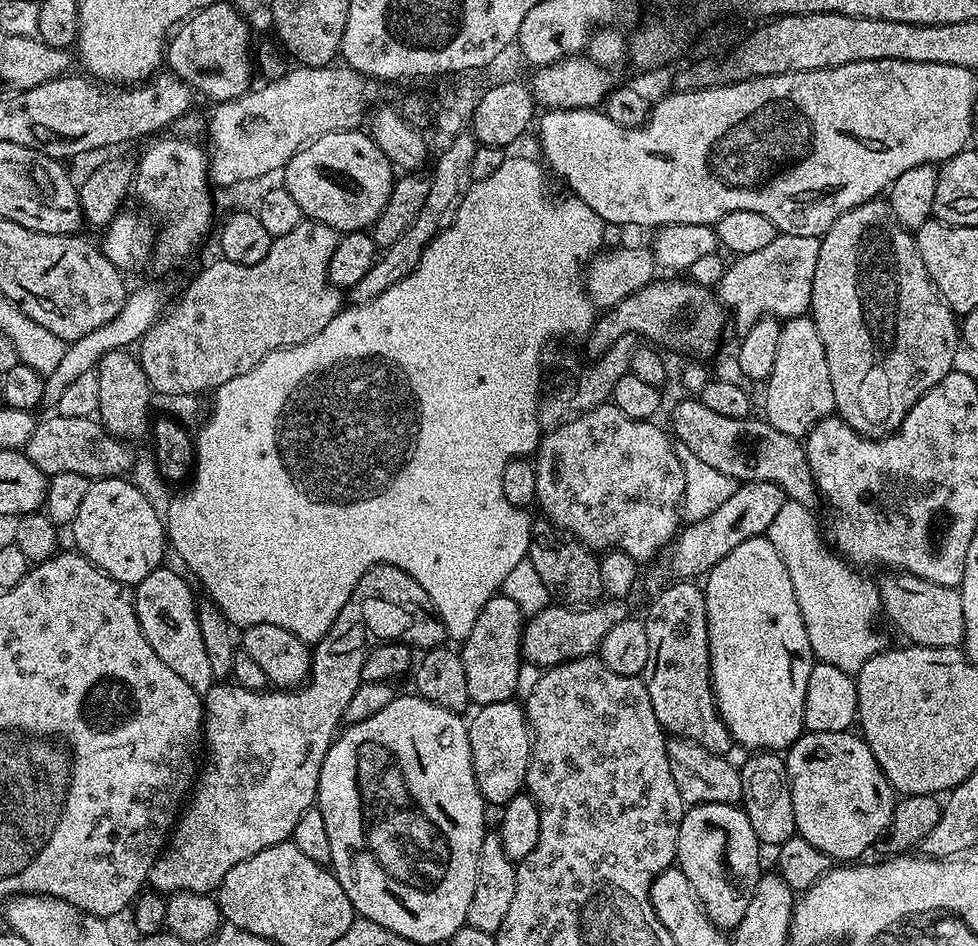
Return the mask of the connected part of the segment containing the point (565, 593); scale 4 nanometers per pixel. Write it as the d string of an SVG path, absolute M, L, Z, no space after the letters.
M547 522L533 523L532 541L526 559L534 566L534 570L538 570L542 586L546 586L549 597L561 605L587 606L597 603L604 596L597 553L575 536Z

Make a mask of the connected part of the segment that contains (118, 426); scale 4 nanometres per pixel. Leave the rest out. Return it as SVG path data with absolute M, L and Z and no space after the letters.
M119 350L108 352L96 364L95 372L98 374L98 406L100 411L98 419L104 429L112 436L118 436L125 442L132 442L135 436L149 431L150 415L148 407L152 404L154 393L148 385L146 374L142 370L139 359L132 356L131 351Z

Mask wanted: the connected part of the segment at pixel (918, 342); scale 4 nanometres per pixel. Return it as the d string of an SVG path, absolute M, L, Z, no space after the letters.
M887 199L867 200L864 204L854 206L854 210L839 216L819 239L820 249L814 271L810 315L818 326L818 338L822 338L822 350L826 350L826 366L830 366L830 386L834 386L836 412L840 419L845 420L858 434L873 438L889 436L900 427L906 414L914 406L914 402L918 402L918 398L922 398L926 390L938 386L938 382L942 382L942 378L946 378L946 374L953 371L955 364L952 363L956 360L956 344L958 348L957 317L944 303L944 297L932 285L932 279L928 277L928 271L922 262L922 254L918 254L915 235L896 221L896 215L892 213L892 206Z

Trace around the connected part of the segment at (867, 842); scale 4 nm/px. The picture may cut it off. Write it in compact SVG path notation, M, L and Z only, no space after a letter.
M805 731L792 747L787 749L786 763L790 794L794 798L794 822L796 835L810 846L818 846L832 862L856 862L876 839L883 837L892 821L892 811L898 799L892 783L882 774L870 746L851 731L838 733L814 733Z

